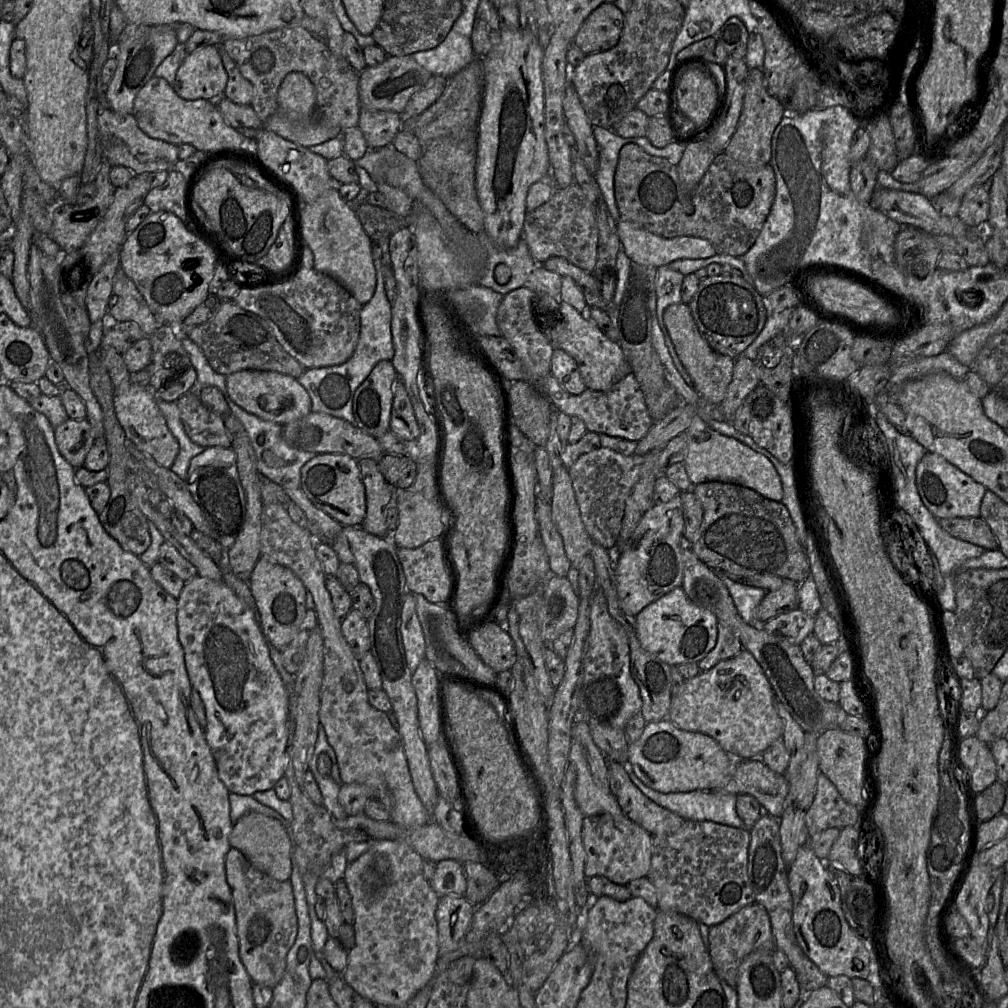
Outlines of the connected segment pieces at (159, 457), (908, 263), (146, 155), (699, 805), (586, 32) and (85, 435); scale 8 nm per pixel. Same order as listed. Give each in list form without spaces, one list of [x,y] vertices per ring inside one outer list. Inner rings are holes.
[[[124,382],[115,389],[114,408],[116,417],[126,438],[149,454],[161,466],[170,468],[179,452],[179,443],[166,424],[158,404],[156,392],[150,387]]]
[[[902,226],[894,240],[894,260],[899,270],[924,279],[937,268],[941,247],[936,239],[913,226]]]
[[[105,86],[98,97],[97,123],[102,156],[111,166],[127,167],[134,174],[172,171],[172,166],[179,159],[177,145],[149,137],[139,128],[133,114],[115,112],[106,99]]]
[[[625,765],[625,769],[630,780],[646,797],[684,820],[711,821],[734,828],[748,829],[736,812],[735,794],[724,791],[661,793],[646,786],[631,767]]]
[[[611,2],[601,3],[580,26],[572,44],[586,55],[614,47],[624,25],[624,13]]]
[[[68,418],[54,429],[54,437],[60,454],[75,469],[83,466],[96,440],[95,432],[86,418]]]

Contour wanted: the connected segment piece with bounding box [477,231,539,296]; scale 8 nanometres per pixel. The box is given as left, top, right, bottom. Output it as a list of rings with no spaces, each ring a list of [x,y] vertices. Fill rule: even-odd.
[[[485,231],[477,235],[487,251],[487,261],[478,284],[491,288],[503,296],[524,286],[531,272],[539,265],[531,256],[525,239],[521,236],[514,248],[502,249],[492,243]],[[498,264],[505,264],[510,269],[510,279],[506,284],[498,284],[495,280],[494,270]]]

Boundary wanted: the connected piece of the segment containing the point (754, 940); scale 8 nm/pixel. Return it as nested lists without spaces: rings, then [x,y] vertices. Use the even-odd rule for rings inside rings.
[[[752,903],[744,906],[719,924],[709,926],[708,952],[713,968],[721,982],[736,987],[738,969],[747,955],[755,950],[773,951],[775,942],[766,909]]]

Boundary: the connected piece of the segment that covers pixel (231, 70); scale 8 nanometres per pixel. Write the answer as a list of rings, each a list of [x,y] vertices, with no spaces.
[[[220,45],[219,52],[228,75],[224,96],[236,104],[250,105],[254,96],[253,85],[241,74],[235,61]]]

